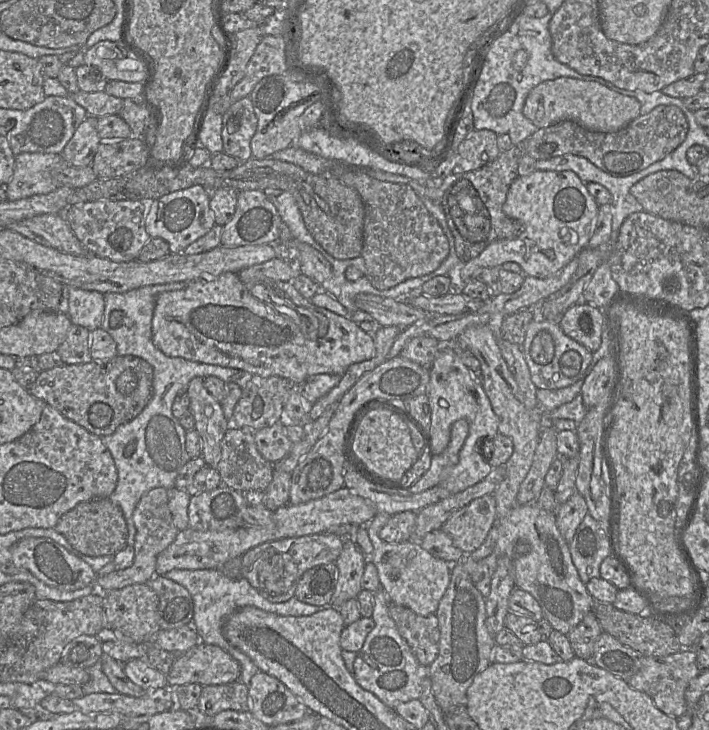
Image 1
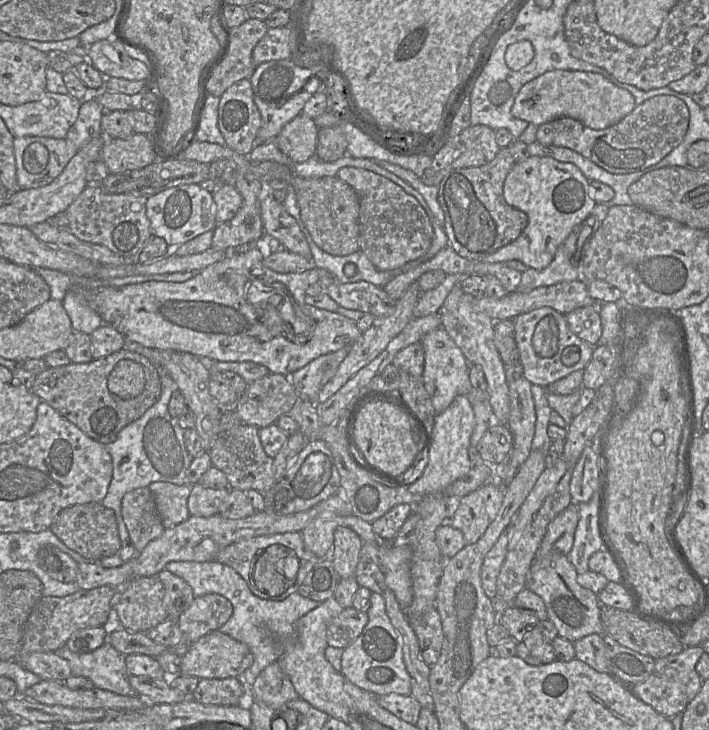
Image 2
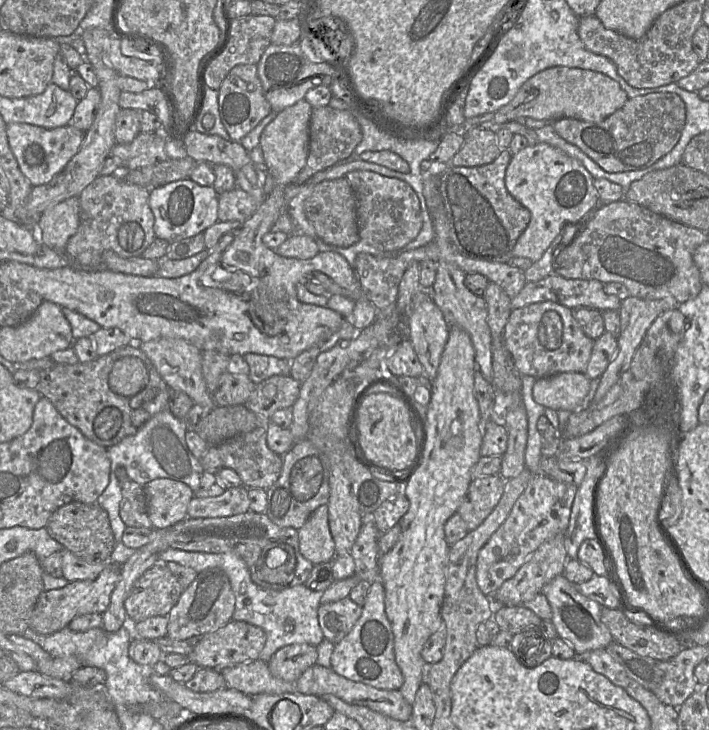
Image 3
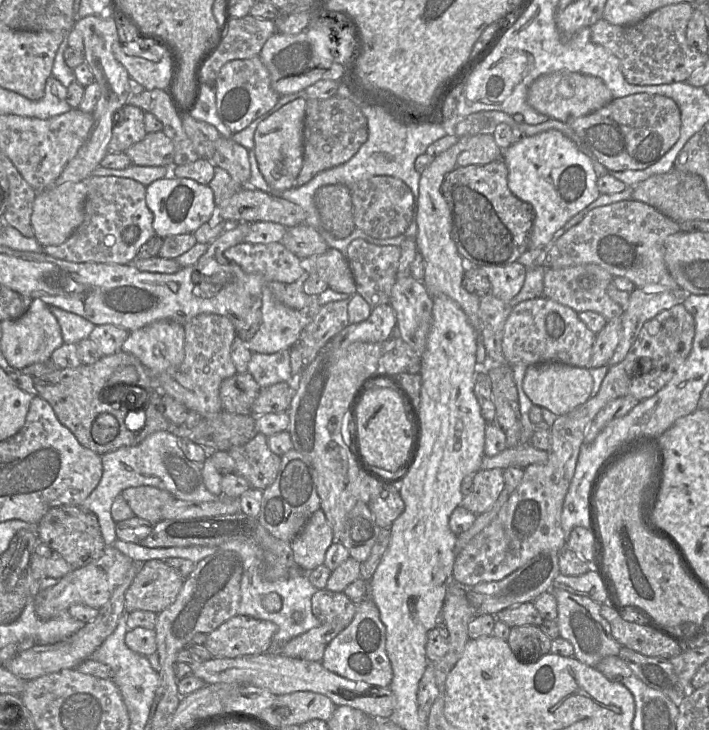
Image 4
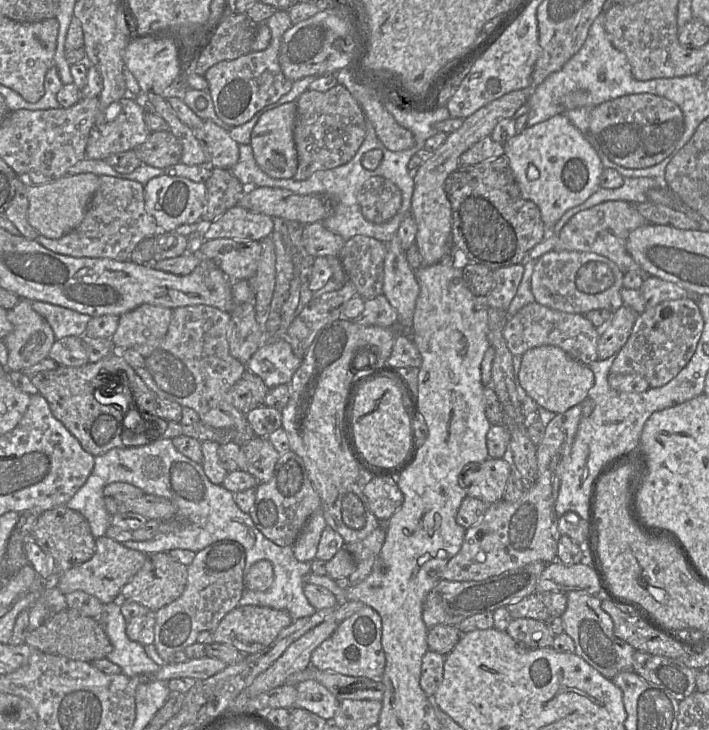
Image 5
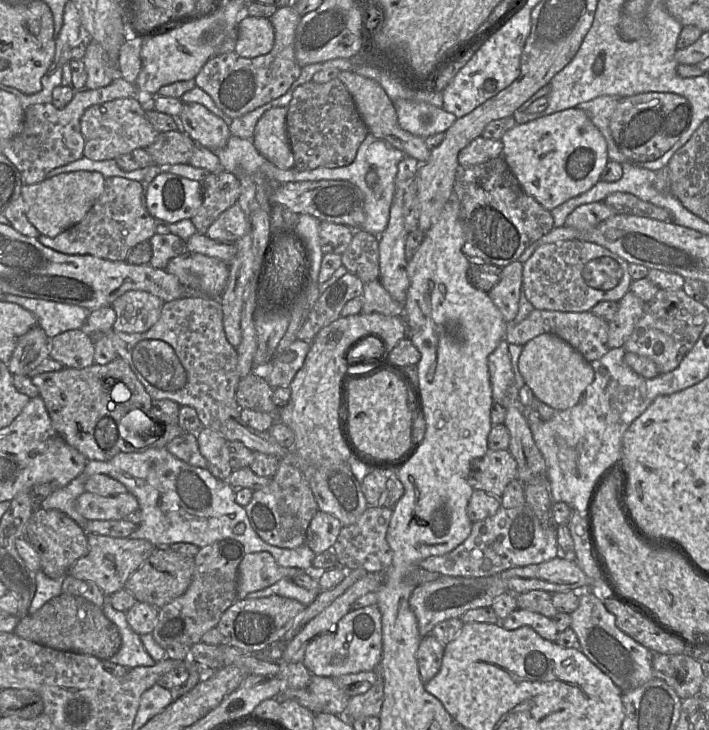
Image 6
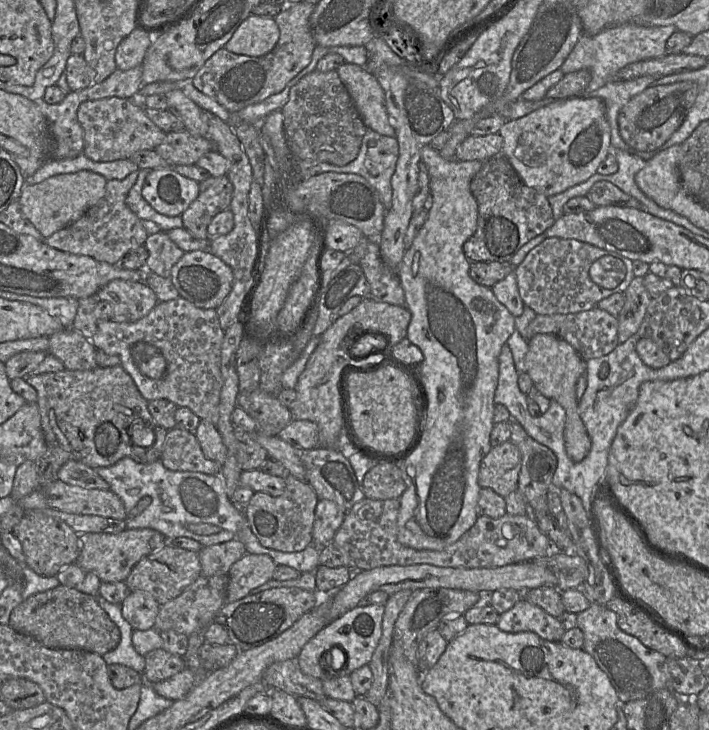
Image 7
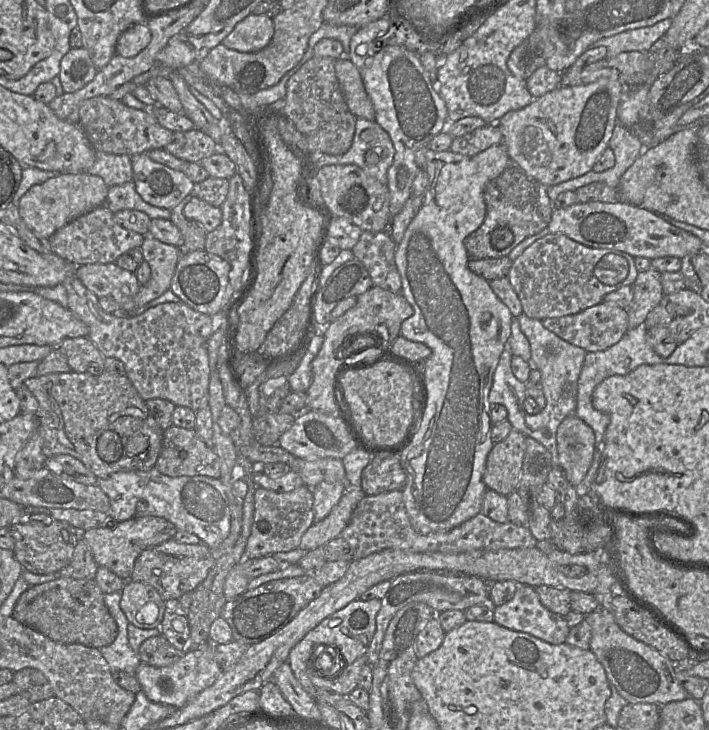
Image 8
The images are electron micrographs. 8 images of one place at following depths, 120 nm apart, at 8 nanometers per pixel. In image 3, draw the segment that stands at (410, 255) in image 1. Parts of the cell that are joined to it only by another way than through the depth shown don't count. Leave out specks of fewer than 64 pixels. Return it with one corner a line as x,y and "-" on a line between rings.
355,170
346,174
356,196
357,225
360,239
388,253
403,252
403,248
413,241
422,229
421,206
416,192
405,181
390,178
366,170

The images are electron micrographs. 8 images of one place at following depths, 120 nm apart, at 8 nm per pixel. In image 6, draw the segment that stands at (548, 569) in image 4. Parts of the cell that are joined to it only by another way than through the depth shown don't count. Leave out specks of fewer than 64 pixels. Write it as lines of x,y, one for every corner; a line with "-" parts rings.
442,575
436,581
418,585
409,598
409,606
416,616
418,631
423,638
429,635
438,623
451,618
461,618
471,609
490,607
497,596
507,591
503,580
496,576
465,578

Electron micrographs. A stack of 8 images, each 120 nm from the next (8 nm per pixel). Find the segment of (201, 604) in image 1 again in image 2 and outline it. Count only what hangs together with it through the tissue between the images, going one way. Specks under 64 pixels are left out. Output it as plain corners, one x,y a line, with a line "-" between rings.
217,560
172,561
166,565
165,569
184,579
192,588
195,597
215,593
224,596
232,603
231,617
218,630
247,645
253,655
253,664
238,678
247,689
252,688
261,671
279,660
284,649
293,640
296,622
320,604
301,596
299,592
292,593
280,601
261,599
251,592
246,581
236,570

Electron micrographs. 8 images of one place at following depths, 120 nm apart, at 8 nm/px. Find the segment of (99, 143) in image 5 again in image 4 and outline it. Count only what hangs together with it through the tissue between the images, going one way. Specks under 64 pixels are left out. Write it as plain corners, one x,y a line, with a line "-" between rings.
125,104
119,112
118,123
113,125
108,153
125,152
130,146
146,136
144,111

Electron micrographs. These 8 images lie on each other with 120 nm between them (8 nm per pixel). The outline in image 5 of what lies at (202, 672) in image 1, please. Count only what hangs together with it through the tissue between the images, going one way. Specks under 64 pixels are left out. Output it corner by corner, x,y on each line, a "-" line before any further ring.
238,605
212,631
213,642
234,646
244,654
255,654
268,647
279,633
293,622
286,610
265,606

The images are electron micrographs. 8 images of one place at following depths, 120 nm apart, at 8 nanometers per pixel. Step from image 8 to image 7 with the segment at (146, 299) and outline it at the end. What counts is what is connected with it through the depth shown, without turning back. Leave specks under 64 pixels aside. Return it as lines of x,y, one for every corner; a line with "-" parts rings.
164,231
148,235
144,246
149,253
145,269
171,279
172,267
185,252

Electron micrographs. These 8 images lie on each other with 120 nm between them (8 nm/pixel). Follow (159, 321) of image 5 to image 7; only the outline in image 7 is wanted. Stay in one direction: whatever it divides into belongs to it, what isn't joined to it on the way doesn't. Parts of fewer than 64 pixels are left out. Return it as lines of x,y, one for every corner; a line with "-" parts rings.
115,279
103,286
95,296
112,305
113,320
117,322
136,322
159,302
145,281

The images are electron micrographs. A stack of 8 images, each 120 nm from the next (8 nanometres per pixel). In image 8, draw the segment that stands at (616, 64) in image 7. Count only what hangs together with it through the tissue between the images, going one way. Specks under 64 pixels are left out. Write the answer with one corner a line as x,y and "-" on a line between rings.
667,18
652,26
626,30
613,36
602,38
590,47
606,47
608,58
623,52
646,52
659,38
665,35
671,24
672,18

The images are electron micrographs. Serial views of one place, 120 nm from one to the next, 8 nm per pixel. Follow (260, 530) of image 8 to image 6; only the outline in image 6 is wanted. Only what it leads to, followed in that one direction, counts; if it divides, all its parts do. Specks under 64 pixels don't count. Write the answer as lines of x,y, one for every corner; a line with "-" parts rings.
280,461
270,484
253,490
252,499
245,510
252,528
265,542
281,548
297,548
305,545
306,532
319,508
302,472
291,464

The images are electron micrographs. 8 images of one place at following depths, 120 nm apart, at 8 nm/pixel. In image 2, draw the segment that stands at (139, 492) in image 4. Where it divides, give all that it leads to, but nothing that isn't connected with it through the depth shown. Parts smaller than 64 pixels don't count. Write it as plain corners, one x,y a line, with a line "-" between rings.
152,482
148,486
165,529
176,526
190,517
188,498
191,486
170,482

